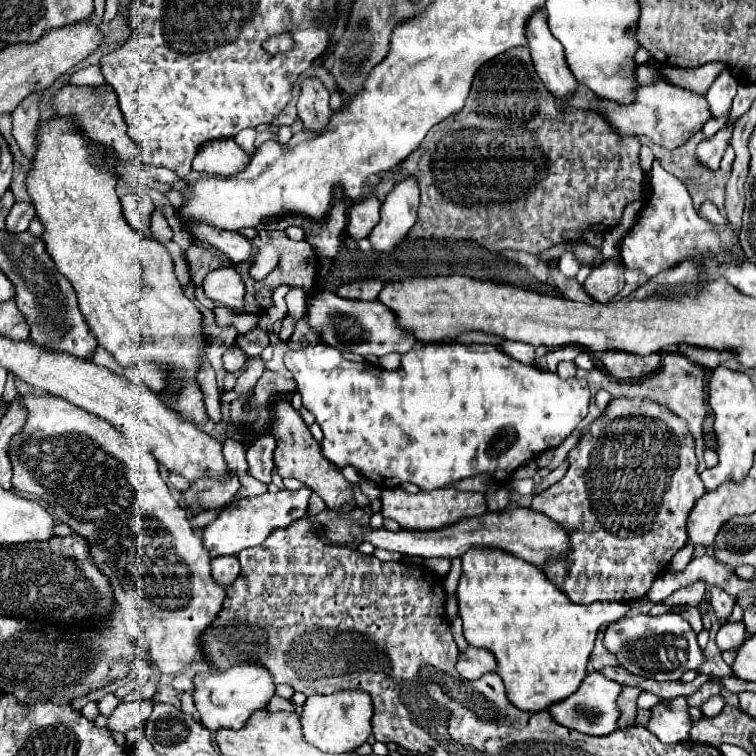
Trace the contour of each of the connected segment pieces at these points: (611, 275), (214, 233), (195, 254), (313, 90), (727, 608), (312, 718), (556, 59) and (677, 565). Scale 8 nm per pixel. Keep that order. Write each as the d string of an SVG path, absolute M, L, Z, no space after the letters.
M606 260L600 266L592 268L590 276L584 282L584 290L596 302L610 302L624 288L624 264L620 260Z
M192 224L190 234L200 242L208 242L210 246L224 252L234 264L246 262L252 256L252 242L238 232L224 232L218 228L210 228L208 224Z
M198 242L188 248L186 260L188 260L188 268L190 268L192 282L196 284L198 290L200 290L200 286L202 286L204 276L206 276L210 270L218 268L220 264L228 264L228 262L230 262L230 260L228 260L224 254L220 254L218 250L210 248L210 246L202 246L202 244L198 244Z
M306 78L300 86L298 96L298 118L308 130L320 130L330 120L330 94L320 78Z
M712 586L710 588L710 604L712 604L712 610L718 618L720 624L724 624L726 616L730 616L732 608L734 608L734 602L736 602L736 596L724 592L720 586Z
M340 690L334 694L312 694L306 698L302 712L300 712L302 736L308 744L320 748L322 752L332 752L332 754L354 752L372 734L372 726L370 726L372 716L374 716L372 698L362 690Z
M536 10L534 16L528 18L526 40L534 68L546 88L558 98L564 98L574 92L576 78L572 76L568 62L564 60L564 48L560 48L560 42L548 30L544 10Z
M684 546L674 558L672 558L672 562L670 562L670 570L672 572L680 572L680 570L684 570L686 566L688 566L688 562L692 560L692 552L694 552L694 546Z

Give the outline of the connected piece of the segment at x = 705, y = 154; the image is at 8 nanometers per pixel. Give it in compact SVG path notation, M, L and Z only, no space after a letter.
M722 128L720 132L716 132L714 138L700 142L698 148L696 148L698 162L700 162L702 166L706 166L708 170L716 172L716 170L718 170L718 164L720 164L720 160L722 160L722 156L724 156L724 150L726 150L726 146L728 146L730 134L732 134L732 128Z

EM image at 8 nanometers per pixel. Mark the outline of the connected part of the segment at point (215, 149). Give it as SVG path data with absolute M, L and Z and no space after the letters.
M210 140L204 144L204 148L198 150L192 168L198 172L208 172L208 174L222 174L230 176L248 164L250 156L232 140Z

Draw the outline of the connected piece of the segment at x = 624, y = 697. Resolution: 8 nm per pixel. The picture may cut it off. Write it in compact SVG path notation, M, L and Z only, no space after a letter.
M622 686L622 692L618 696L618 708L620 708L620 720L618 720L618 728L626 728L634 724L636 718L636 698L638 698L640 690L632 688L632 686Z

